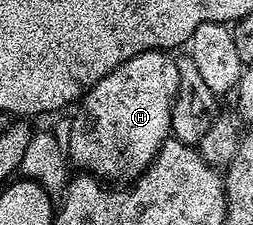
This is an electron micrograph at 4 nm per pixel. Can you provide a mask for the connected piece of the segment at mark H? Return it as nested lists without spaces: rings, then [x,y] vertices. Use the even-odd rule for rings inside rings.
[[[168,50],[144,51],[123,61],[95,84],[76,108],[77,116],[69,127],[69,143],[67,139],[72,166],[109,185],[132,184],[170,138],[171,109],[180,88],[181,71]]]

